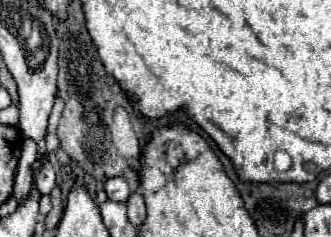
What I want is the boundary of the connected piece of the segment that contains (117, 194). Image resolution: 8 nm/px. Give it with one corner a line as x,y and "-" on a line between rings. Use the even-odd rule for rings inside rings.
124,177
108,179
104,189
106,189
106,195
110,201
126,201
130,197
130,189
128,189
128,183

